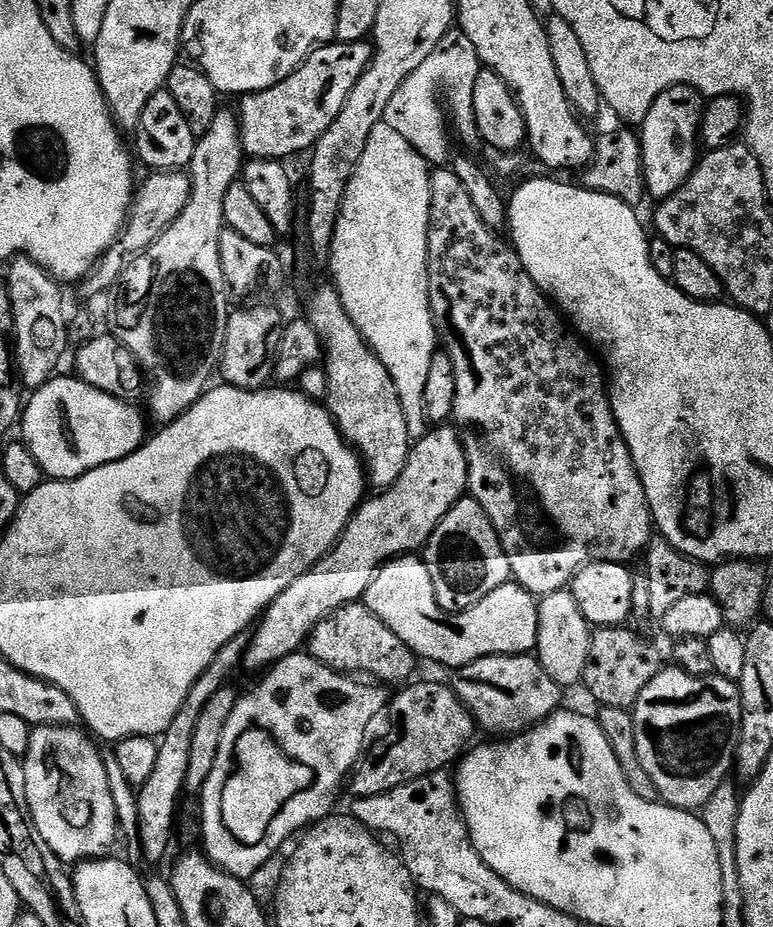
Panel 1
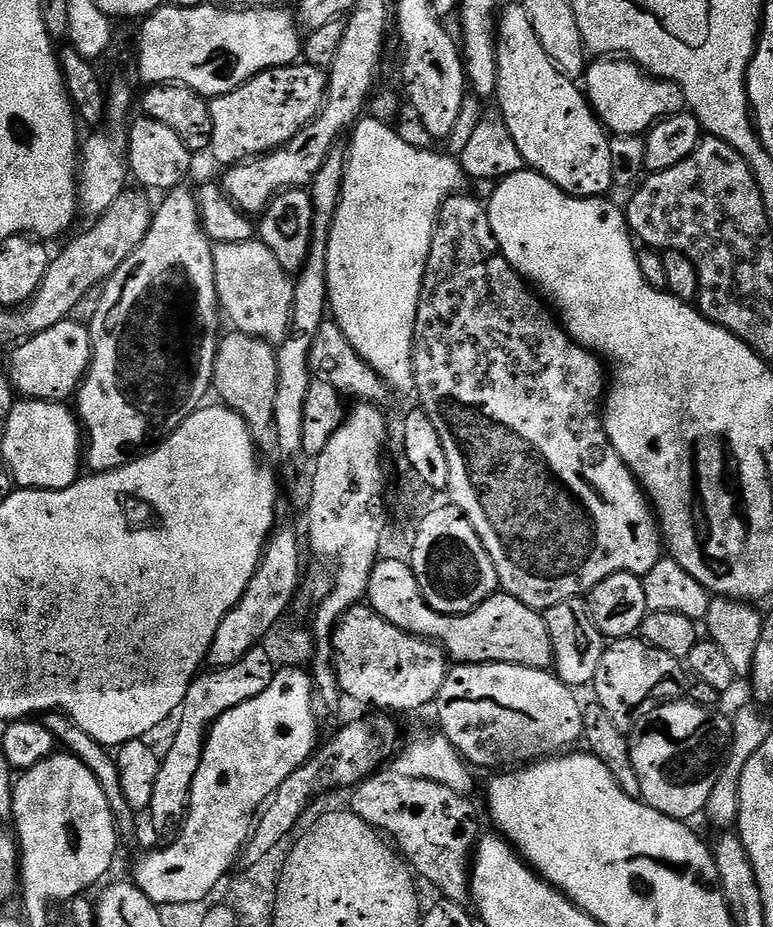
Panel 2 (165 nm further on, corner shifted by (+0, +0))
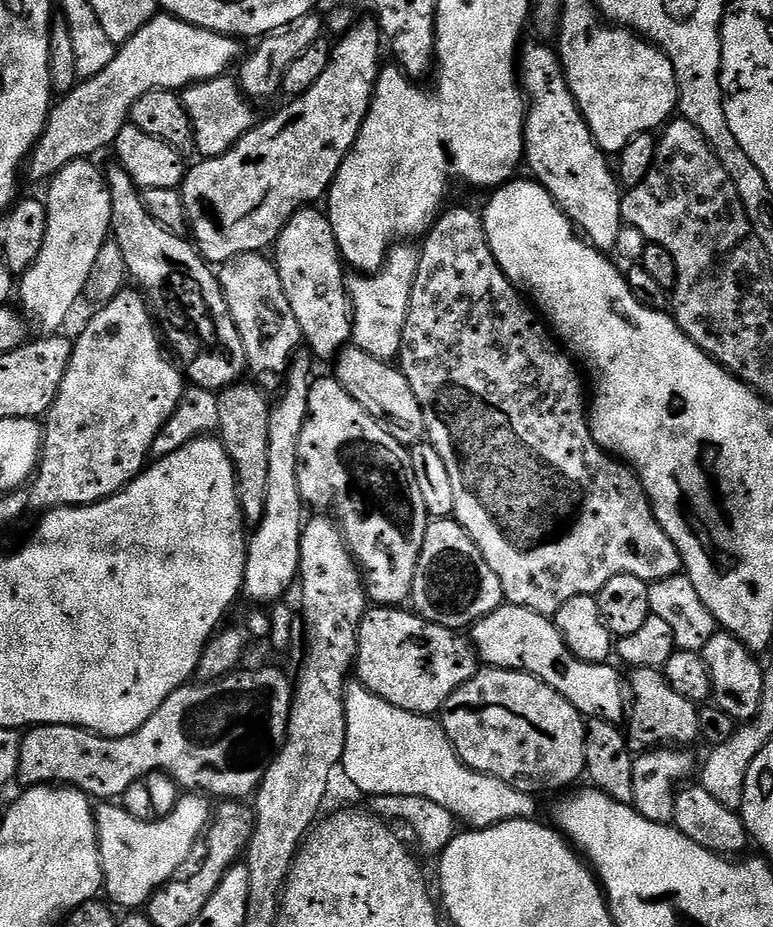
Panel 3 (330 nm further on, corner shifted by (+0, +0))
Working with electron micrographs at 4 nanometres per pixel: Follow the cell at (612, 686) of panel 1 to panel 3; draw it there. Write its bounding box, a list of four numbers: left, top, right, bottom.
[626,668,701,753]

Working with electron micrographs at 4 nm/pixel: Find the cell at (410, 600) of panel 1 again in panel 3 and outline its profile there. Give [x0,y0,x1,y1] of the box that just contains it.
[470,602,626,724]

